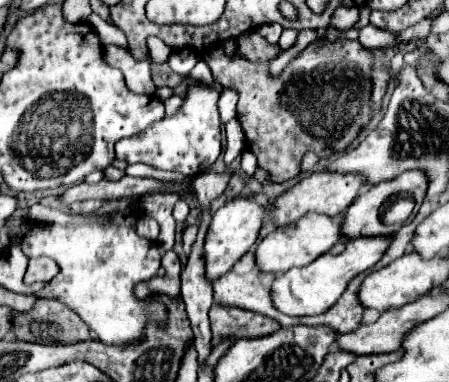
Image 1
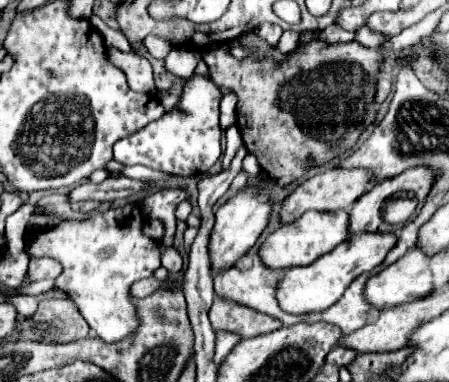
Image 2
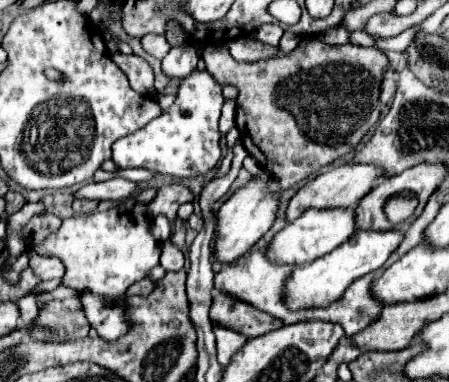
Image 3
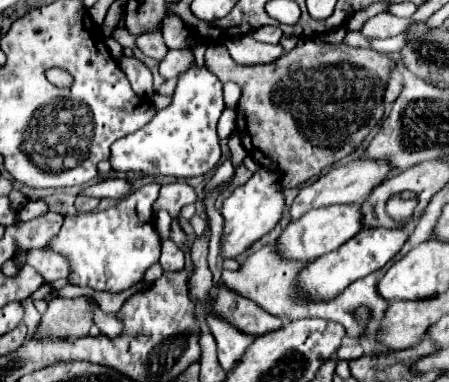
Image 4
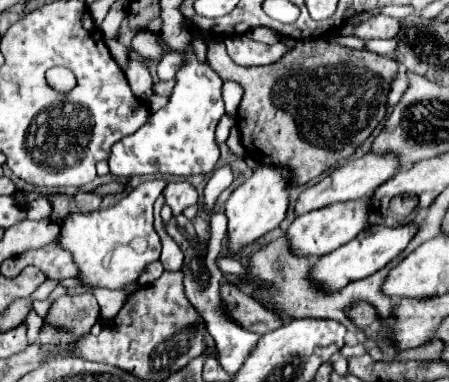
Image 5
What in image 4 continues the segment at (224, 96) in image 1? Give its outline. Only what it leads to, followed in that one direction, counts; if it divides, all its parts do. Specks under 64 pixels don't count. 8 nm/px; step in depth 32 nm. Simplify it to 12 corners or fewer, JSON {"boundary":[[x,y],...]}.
{"boundary":[[224,110],[218,122],[218,136],[226,140],[236,128],[234,110]]}

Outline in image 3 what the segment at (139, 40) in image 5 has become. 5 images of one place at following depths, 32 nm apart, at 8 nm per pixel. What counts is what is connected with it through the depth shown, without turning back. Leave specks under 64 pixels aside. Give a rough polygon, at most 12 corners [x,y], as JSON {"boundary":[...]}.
{"boundary":[[160,34],[142,36],[140,44],[150,56],[162,60],[170,50]]}

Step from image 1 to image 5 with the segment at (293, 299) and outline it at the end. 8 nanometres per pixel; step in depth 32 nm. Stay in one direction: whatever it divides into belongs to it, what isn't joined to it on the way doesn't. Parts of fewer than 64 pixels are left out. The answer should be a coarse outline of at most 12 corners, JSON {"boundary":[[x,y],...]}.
{"boundary":[[368,226],[312,266],[332,290],[382,270],[418,232]]}

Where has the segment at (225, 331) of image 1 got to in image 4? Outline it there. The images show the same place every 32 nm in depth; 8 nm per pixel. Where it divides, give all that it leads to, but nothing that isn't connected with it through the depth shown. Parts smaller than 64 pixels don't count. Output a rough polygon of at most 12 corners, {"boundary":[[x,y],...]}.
{"boundary":[[216,290],[214,312],[248,334],[266,334],[282,320],[252,300]]}

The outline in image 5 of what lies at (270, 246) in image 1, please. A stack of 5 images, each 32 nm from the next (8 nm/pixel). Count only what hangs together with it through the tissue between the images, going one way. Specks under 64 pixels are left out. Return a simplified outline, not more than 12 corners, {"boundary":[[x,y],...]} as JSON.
{"boundary":[[370,198],[330,204],[288,228],[300,256],[324,256],[368,228]]}

